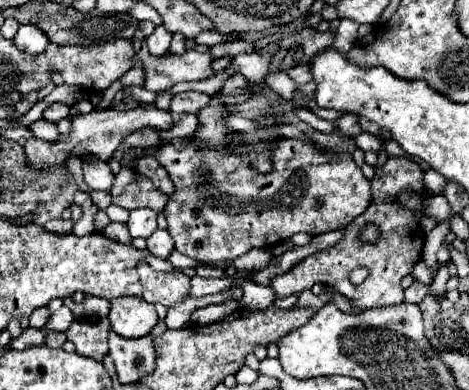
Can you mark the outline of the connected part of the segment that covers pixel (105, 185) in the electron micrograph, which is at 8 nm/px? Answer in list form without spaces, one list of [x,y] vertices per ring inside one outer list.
[[[95,156],[91,160],[81,160],[81,162],[83,162],[83,180],[95,190],[109,192],[113,186],[113,180],[115,180],[109,164]]]

